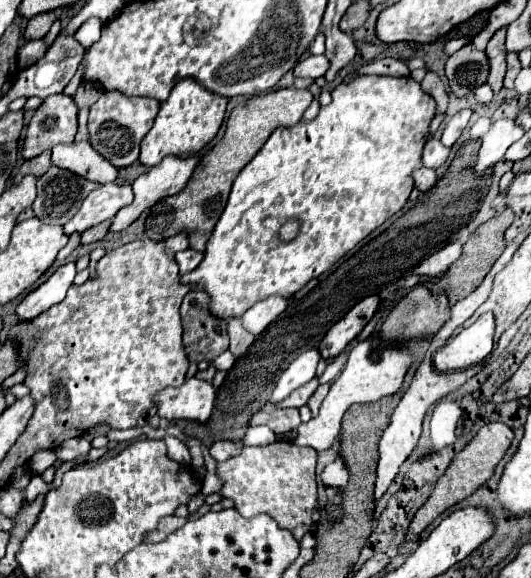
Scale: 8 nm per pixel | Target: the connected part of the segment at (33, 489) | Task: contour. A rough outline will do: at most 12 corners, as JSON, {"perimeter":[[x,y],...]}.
{"perimeter":[[32,476],[26,486],[26,500],[46,494],[60,484],[62,478],[54,478],[46,484],[40,476]]}

